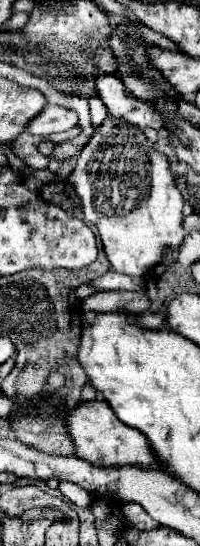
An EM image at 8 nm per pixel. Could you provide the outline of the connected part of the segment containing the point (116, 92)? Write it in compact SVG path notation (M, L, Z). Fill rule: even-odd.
M102 74L96 80L96 90L100 92L108 112L114 118L126 118L138 128L162 128L162 118L152 110L152 106L136 100L114 74Z

